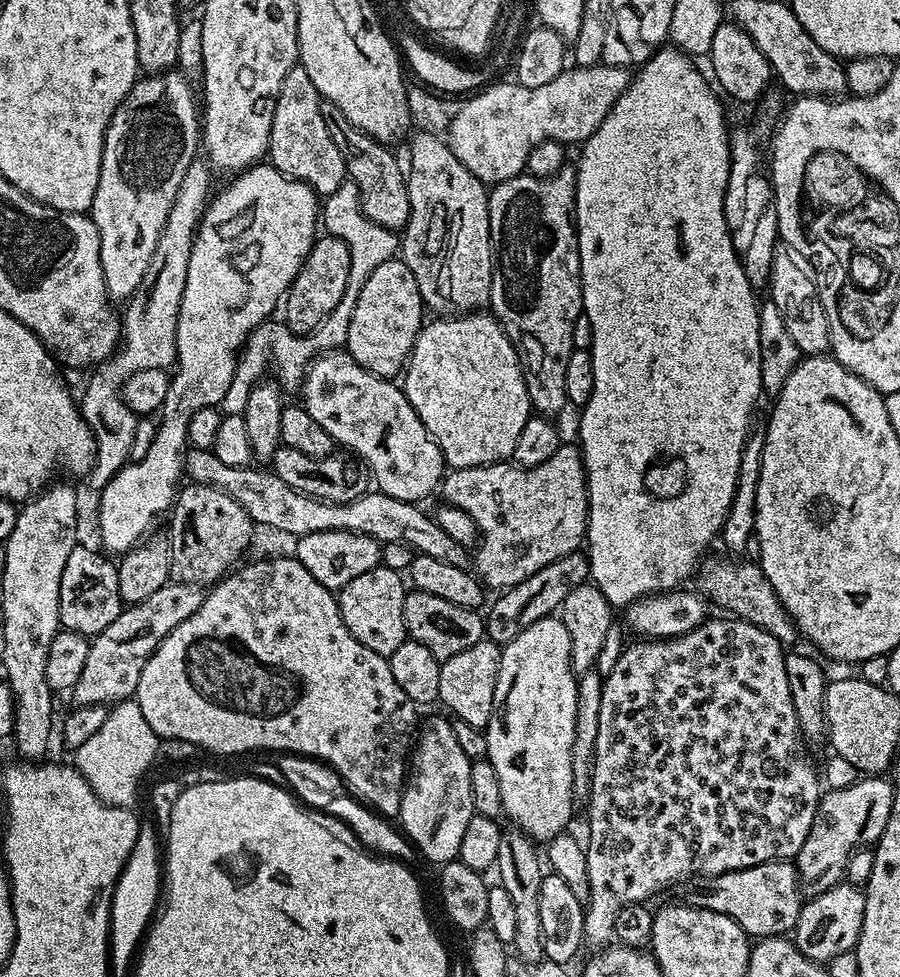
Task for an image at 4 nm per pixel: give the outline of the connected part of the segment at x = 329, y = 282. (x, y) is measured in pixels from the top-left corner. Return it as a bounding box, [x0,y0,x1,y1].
[283,235,350,334]

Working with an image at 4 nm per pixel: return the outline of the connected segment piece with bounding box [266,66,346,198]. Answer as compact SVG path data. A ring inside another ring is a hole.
M295 67L282 78L282 90L274 106L274 120L270 126L267 159L273 168L282 174L293 176L295 180L306 182L323 198L334 194L346 179L346 165L340 148L334 146L330 130L326 130L326 118L322 118L320 92L310 82L310 74L302 67Z

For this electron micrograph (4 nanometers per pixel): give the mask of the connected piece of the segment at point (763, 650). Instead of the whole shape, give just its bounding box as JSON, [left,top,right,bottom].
[584,618,822,949]

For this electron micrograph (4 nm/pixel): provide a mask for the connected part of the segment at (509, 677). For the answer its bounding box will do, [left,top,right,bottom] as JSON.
[484,615,577,842]

